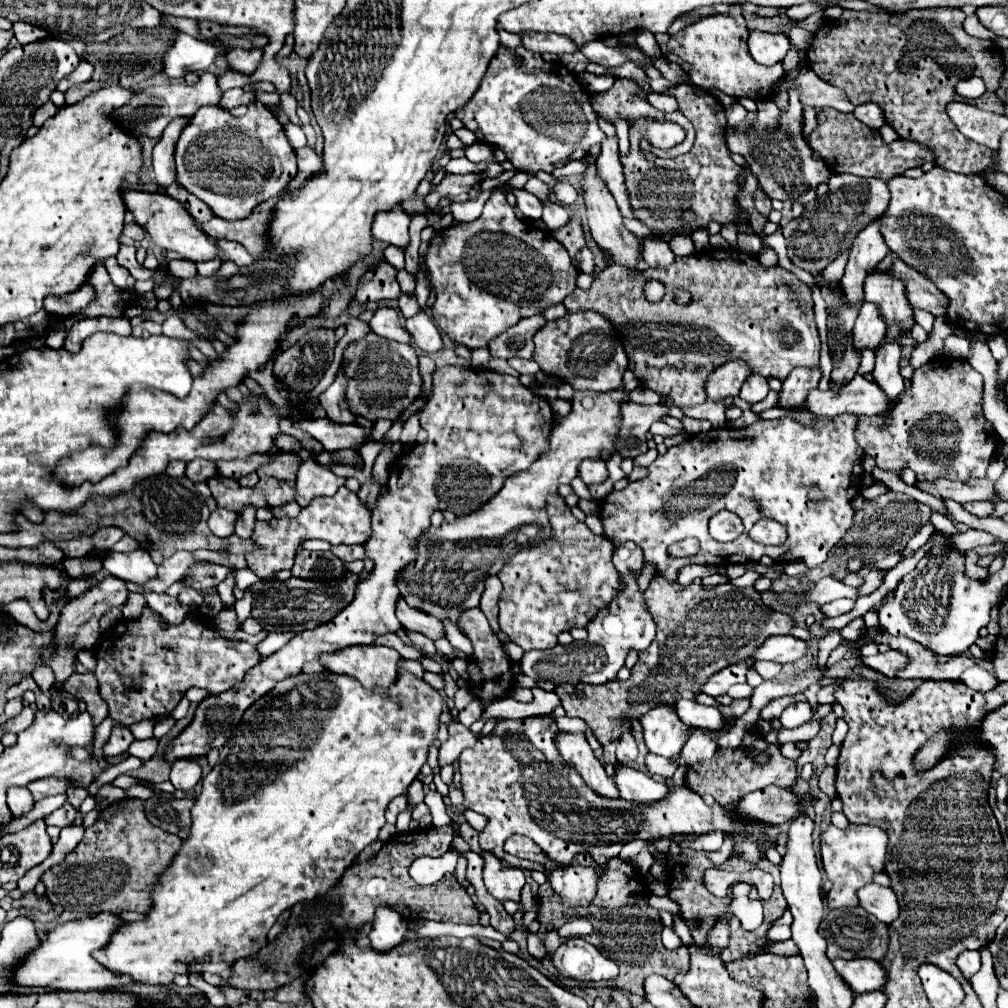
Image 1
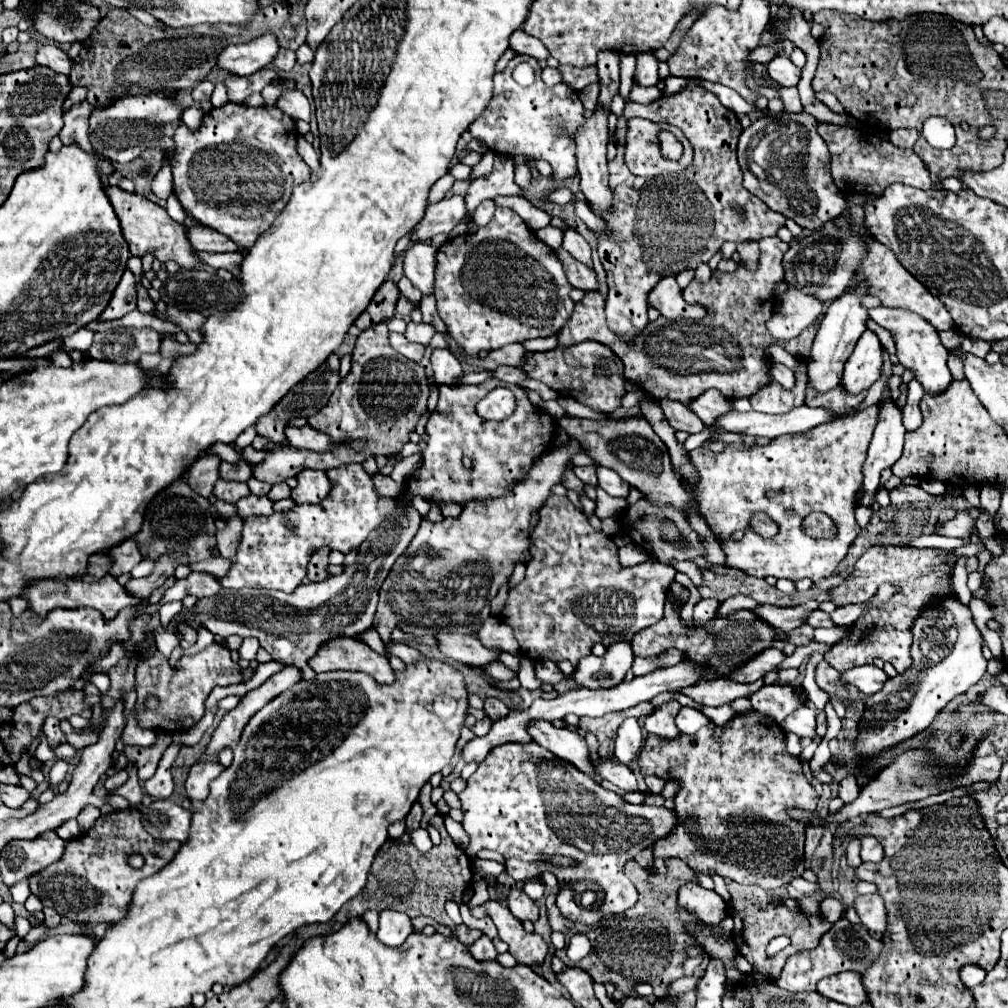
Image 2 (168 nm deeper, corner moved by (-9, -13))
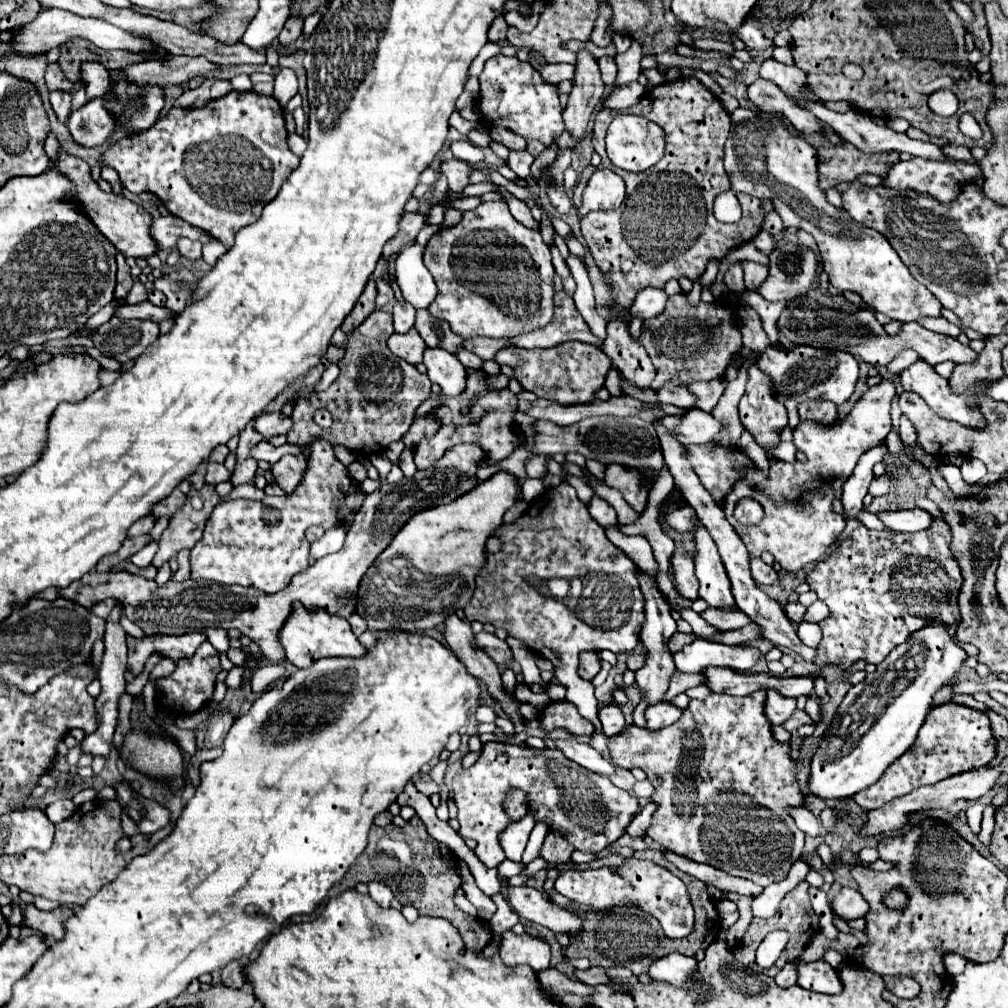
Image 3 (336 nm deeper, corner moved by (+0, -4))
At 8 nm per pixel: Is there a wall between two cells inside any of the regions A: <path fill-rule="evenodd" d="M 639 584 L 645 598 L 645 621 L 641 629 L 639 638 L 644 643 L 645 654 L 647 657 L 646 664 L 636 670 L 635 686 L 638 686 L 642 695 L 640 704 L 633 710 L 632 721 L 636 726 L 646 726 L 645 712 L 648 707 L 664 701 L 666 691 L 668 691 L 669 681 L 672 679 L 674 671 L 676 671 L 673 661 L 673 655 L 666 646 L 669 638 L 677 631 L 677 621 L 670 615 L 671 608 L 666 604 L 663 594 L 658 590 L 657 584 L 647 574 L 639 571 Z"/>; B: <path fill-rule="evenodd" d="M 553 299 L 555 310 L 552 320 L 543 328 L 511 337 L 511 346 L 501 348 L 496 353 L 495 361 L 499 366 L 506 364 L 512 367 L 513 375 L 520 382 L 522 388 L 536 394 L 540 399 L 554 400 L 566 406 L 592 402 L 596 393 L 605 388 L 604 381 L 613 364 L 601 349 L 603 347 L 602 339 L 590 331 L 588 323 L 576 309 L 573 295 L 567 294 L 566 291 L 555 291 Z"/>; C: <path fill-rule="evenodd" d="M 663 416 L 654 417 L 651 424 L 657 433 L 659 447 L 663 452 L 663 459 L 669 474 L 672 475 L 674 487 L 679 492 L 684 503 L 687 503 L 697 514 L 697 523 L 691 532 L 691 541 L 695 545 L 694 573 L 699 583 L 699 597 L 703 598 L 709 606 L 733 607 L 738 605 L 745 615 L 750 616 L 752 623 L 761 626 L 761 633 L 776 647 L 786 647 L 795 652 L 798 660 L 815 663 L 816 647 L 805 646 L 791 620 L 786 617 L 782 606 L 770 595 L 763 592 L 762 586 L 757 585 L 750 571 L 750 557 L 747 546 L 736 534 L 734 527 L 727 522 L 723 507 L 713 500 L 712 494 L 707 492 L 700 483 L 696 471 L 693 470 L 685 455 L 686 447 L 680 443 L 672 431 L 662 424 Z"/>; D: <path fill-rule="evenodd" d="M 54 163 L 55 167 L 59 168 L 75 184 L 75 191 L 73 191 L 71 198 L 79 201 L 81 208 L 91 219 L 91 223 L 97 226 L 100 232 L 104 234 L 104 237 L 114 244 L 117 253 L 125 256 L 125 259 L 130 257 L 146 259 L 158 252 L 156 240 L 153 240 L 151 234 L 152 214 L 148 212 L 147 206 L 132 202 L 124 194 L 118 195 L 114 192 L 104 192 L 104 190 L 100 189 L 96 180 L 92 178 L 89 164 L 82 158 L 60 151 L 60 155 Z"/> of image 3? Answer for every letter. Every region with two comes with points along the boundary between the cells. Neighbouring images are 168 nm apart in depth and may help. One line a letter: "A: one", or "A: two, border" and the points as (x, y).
A: one
B: two, border (511, 345), (527, 348), (544, 348), (569, 340), (579, 340), (600, 348)
C: two, border (698, 519), (715, 543), (716, 551), (723, 563), (722, 567), (730, 582), (735, 604)
D: one

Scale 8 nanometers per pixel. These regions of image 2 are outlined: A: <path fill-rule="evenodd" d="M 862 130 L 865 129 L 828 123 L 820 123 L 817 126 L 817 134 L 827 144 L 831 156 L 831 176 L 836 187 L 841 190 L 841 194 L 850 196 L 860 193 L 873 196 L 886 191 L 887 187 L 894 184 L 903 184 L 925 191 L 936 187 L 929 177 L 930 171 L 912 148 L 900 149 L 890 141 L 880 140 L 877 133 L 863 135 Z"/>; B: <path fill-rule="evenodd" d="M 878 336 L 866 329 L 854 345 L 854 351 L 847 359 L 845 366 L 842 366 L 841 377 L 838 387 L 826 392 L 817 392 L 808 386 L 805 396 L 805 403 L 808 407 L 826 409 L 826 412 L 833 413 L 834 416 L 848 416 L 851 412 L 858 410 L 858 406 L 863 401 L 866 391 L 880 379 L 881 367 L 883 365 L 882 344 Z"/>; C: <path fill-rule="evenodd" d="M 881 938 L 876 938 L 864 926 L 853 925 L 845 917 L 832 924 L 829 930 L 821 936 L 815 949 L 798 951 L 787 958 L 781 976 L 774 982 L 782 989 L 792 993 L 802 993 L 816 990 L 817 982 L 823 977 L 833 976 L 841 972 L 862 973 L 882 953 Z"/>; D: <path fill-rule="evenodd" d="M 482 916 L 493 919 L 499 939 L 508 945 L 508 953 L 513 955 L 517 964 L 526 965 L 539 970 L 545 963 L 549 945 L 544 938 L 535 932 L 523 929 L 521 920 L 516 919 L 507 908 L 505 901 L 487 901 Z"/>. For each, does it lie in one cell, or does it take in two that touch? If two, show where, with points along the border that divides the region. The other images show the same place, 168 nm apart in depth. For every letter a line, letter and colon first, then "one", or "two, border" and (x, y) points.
A: one
B: two, border (839, 382), (849, 395), (862, 391), (865, 392)
C: one
D: one

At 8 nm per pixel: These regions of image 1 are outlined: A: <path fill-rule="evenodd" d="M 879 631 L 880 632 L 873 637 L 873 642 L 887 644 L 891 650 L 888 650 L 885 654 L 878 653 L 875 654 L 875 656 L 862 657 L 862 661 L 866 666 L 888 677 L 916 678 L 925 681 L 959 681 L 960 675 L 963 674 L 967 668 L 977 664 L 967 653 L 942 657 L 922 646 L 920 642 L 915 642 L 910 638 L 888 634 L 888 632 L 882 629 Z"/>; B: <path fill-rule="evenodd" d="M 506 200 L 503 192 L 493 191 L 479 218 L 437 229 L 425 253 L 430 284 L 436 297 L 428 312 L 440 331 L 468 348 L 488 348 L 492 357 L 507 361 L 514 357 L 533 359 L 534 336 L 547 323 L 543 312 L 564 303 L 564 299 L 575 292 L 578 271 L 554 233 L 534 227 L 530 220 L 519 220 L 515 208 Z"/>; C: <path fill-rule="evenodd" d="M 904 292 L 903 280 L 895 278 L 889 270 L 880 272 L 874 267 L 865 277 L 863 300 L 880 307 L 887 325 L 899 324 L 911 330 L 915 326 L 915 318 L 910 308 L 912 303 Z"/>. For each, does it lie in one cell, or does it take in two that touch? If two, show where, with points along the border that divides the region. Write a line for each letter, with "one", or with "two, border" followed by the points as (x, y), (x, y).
A: two, border (891, 649), (903, 651), (909, 657), (909, 661), (897, 675)
B: two, border (542, 313), (536, 313), (520, 319), (493, 339), (488, 347)
C: one

